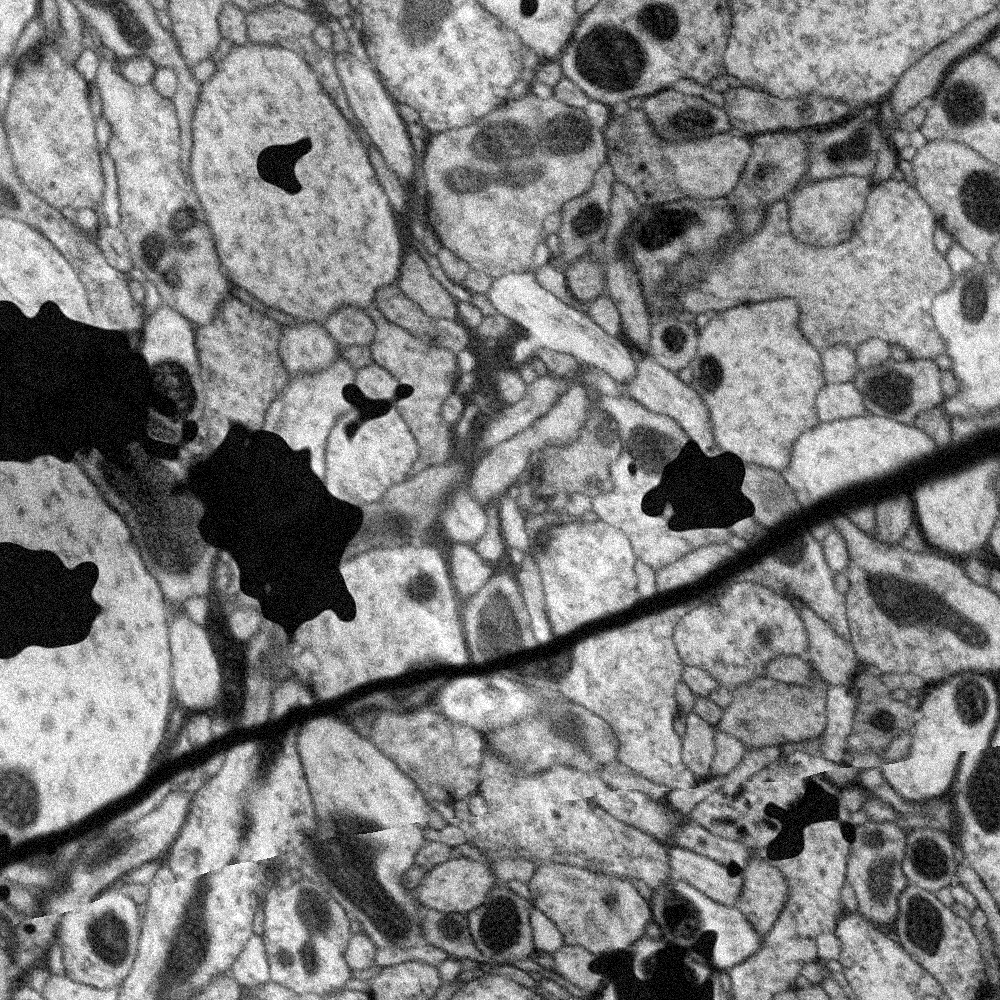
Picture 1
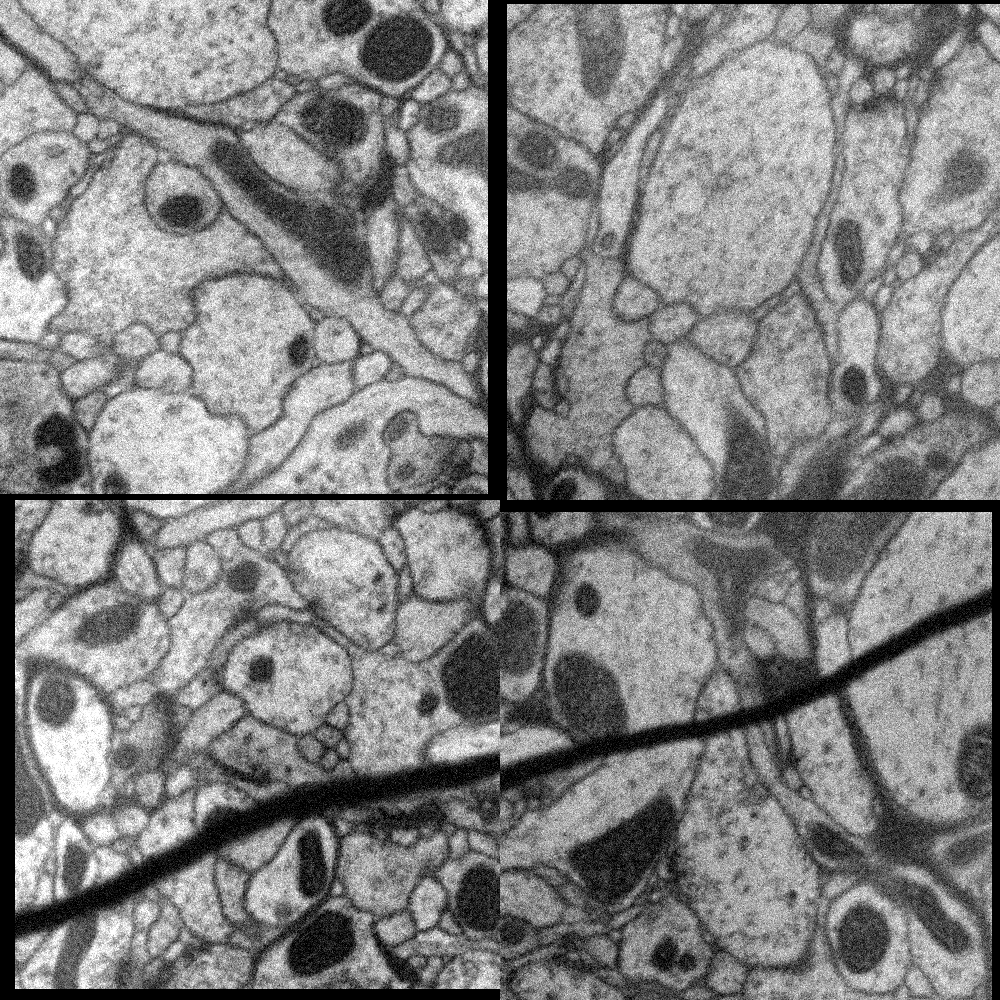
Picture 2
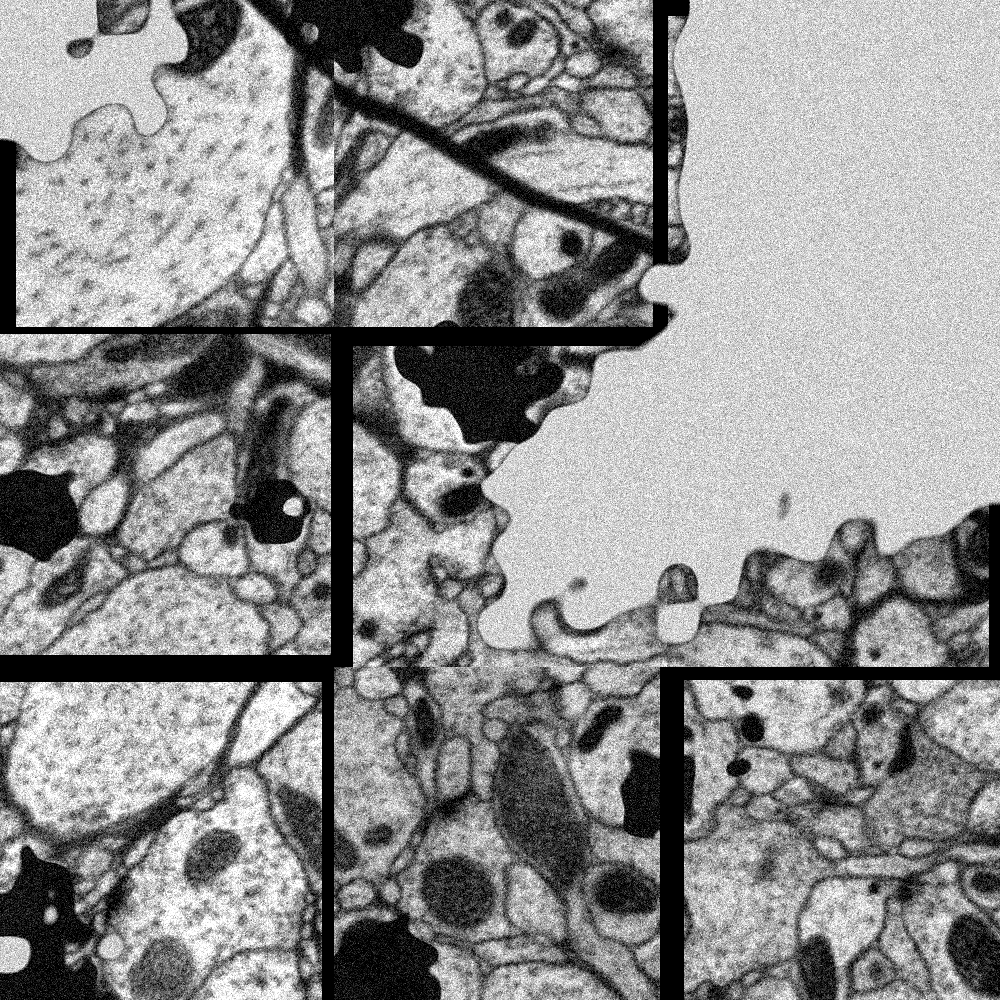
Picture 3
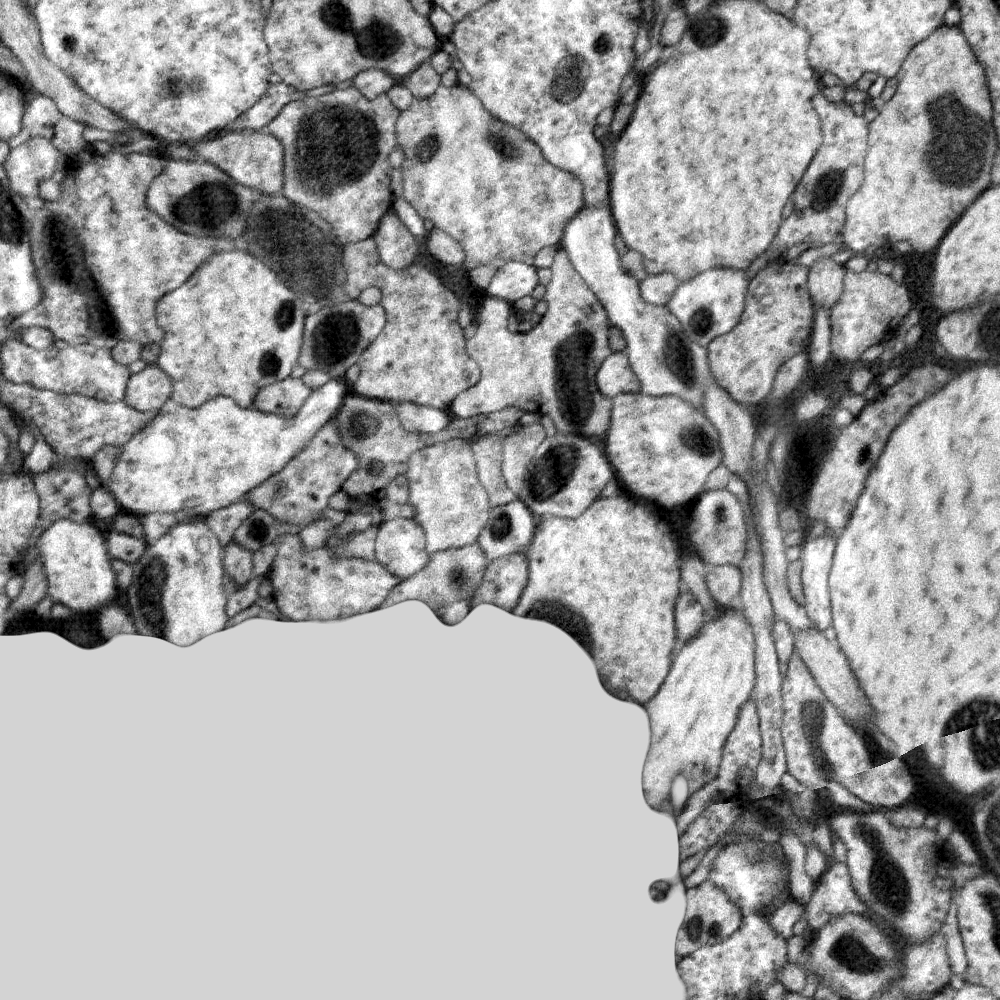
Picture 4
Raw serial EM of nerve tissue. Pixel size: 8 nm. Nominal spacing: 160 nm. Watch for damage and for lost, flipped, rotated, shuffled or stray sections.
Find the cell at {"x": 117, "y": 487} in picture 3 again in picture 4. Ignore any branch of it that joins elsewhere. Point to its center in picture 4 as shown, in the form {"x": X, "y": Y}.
{"x": 826, "y": 277}

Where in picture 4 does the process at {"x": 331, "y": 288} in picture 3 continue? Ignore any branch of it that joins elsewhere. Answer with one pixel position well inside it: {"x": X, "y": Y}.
{"x": 724, "y": 583}

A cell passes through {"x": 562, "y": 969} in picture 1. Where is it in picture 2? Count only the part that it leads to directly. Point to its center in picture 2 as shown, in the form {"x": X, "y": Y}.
{"x": 391, "y": 931}

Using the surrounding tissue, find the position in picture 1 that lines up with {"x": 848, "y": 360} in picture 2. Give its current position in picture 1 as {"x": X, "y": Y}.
{"x": 179, "y": 344}

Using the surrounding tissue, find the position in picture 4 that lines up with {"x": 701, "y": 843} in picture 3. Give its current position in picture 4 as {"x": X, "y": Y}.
{"x": 172, "y": 292}

